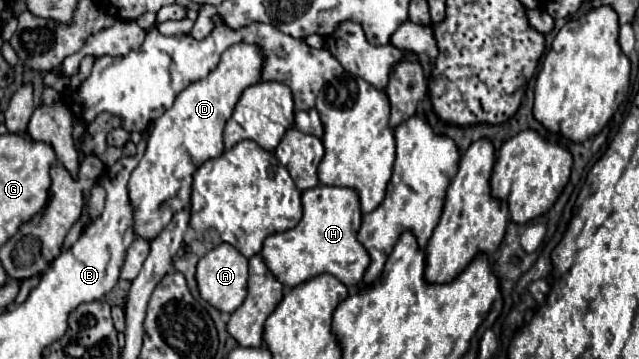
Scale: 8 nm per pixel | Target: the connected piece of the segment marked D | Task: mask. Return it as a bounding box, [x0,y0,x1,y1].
[129,42,263,240]

